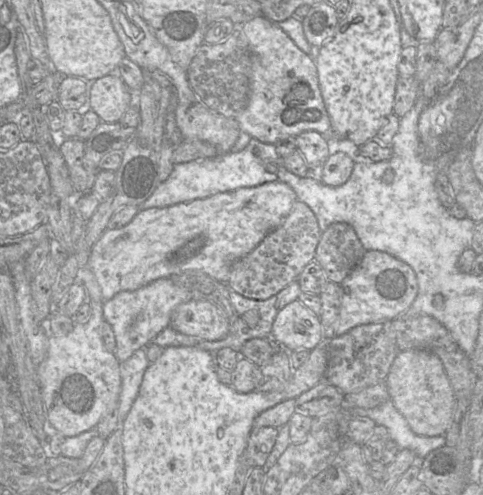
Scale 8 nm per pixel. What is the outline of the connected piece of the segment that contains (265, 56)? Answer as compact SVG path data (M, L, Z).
M265 16L246 21L242 30L251 53L251 77L247 107L234 118L240 130L273 145L284 137L296 137L305 131L319 132L332 141L335 136L321 95L315 60Z

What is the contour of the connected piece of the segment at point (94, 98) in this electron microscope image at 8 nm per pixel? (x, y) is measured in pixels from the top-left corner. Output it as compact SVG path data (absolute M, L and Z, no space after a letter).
M110 73L89 85L88 105L102 122L119 122L131 105L130 89L118 73Z

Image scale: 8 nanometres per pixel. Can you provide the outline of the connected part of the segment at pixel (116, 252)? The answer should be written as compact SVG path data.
M276 180L169 207L139 210L127 225L105 230L91 247L88 266L101 287L105 301L121 291L135 291L159 278L169 278L186 271L201 271L221 283L227 283L233 263L249 254L269 232L279 227L296 201L294 190Z

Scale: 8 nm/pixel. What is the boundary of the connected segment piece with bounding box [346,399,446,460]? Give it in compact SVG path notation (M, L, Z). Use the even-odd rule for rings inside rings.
M389 399L383 404L363 409L347 406L354 415L365 416L372 419L377 425L387 428L389 437L395 441L400 449L409 449L422 460L431 451L446 444L445 436L425 437L416 435L410 428L405 417L395 408Z

